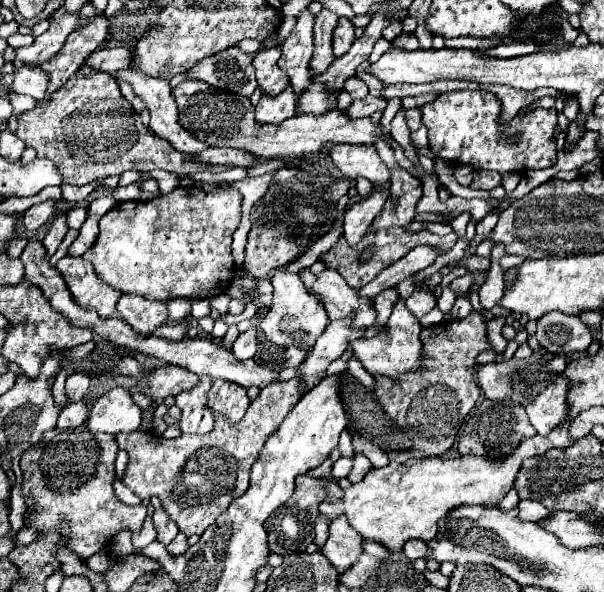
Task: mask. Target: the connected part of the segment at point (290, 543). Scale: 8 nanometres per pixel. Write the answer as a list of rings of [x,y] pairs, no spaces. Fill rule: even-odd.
[[[299,475],[297,483],[295,483],[295,490],[290,500],[279,507],[267,521],[265,521],[265,529],[269,533],[269,551],[285,555],[285,553],[293,553],[293,551],[303,551],[307,549],[309,543],[313,543],[313,523],[317,519],[317,507],[323,501],[325,495],[341,495],[343,491],[333,485],[327,479],[315,479],[309,475]]]

